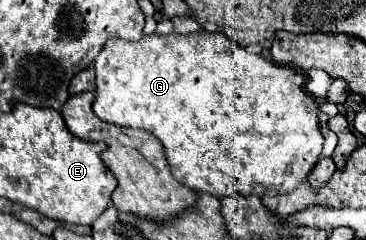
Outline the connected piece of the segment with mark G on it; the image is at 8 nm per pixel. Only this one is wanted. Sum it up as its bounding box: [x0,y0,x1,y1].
[94,32,324,198]

